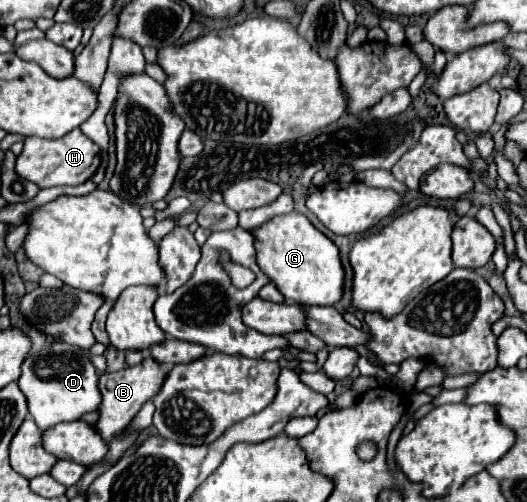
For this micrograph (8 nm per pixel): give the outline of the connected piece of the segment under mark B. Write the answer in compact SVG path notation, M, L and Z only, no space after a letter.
M146 356L144 362L138 366L130 366L130 368L118 370L118 372L104 372L98 382L98 388L102 392L102 404L98 406L98 420L94 422L96 432L106 442L110 440L110 436L116 436L118 432L122 432L122 428L126 428L126 424L130 424L130 420L138 414L140 406L146 400L150 400L152 396L156 396L164 378L166 378L166 372L150 356Z

